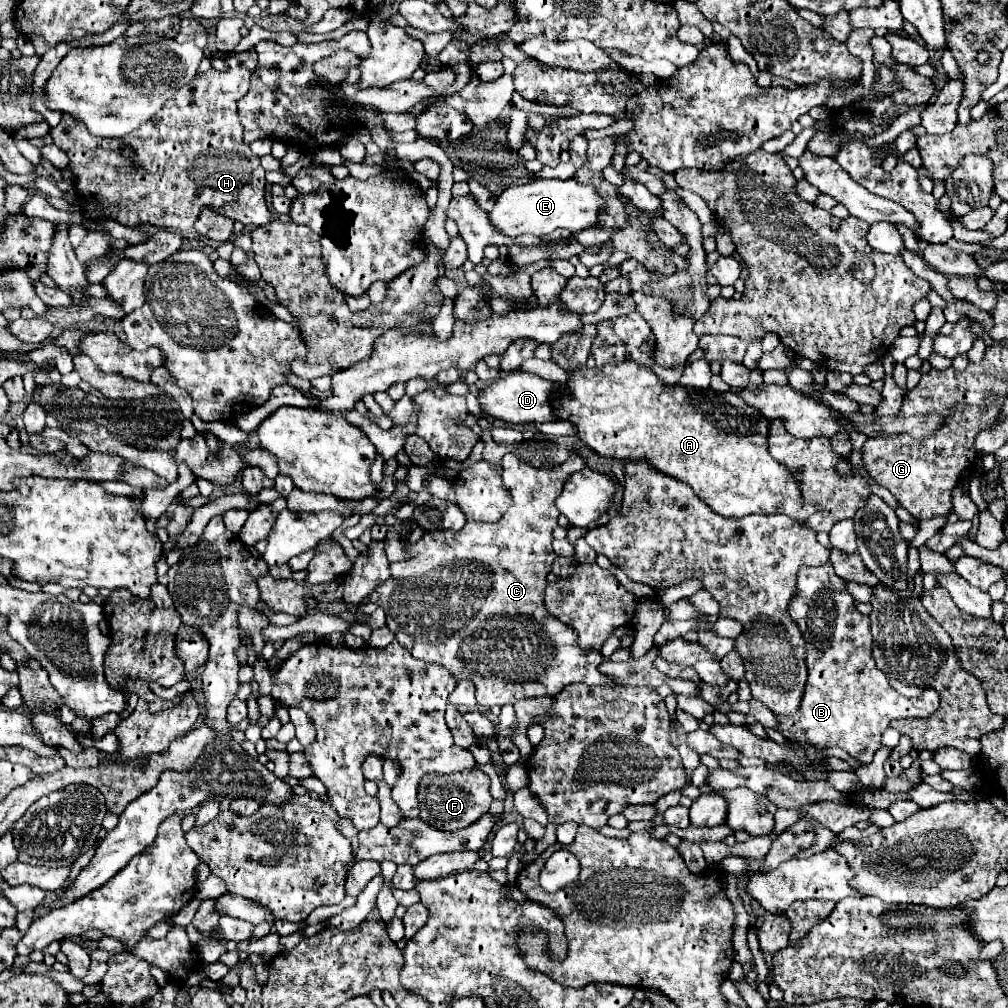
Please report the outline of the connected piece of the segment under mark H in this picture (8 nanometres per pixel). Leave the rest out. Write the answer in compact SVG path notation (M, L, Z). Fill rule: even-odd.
M254 48L246 52L228 54L224 58L228 70L226 72L198 72L186 88L172 92L170 100L162 108L160 118L142 124L142 128L130 132L130 136L118 138L98 138L92 136L76 118L68 114L62 116L56 128L50 128L50 136L58 148L62 148L70 164L68 168L74 174L74 188L76 200L88 220L110 218L124 226L138 226L138 224L156 224L164 226L172 232L184 232L194 226L200 212L208 206L214 208L218 214L238 220L246 226L262 226L270 222L270 210L264 200L264 168L260 166L260 158L252 154L250 146L242 140L242 126L238 122L236 102L248 92L250 78L258 64L258 54ZM130 144L136 150L136 158L126 160L120 154L120 146Z

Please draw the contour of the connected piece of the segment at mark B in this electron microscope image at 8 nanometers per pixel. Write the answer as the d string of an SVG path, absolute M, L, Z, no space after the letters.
M830 562L818 568L802 566L802 570L798 570L796 594L788 604L788 614L800 628L802 638L806 640L806 666L808 666L808 680L798 710L792 716L774 714L778 720L776 730L784 734L788 740L794 740L804 746L812 744L816 748L842 748L860 762L870 764L876 750L880 748L880 736L890 726L892 720L928 718L936 712L940 704L938 692L930 688L920 698L904 698L890 686L886 676L882 676L882 672L876 668L872 656L870 620L868 616L860 614L854 608L854 598L846 592L846 582L836 576Z

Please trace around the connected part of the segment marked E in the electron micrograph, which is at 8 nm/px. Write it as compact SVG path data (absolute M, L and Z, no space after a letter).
M532 180L528 184L506 188L490 210L490 222L506 232L506 236L534 234L544 236L556 228L568 228L572 234L598 224L598 212L606 208L606 200L590 184L576 180Z

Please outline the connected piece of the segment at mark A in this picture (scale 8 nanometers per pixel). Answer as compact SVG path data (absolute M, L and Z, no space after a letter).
M624 362L624 364L618 364L618 366L606 366L604 370L600 368L580 368L578 372L572 372L570 374L570 380L566 382L568 388L572 388L572 396L554 396L554 406L556 406L556 412L558 417L562 420L569 420L576 424L578 428L578 436L580 440L590 448L594 450L596 454L604 456L604 458L618 458L618 460L650 460L650 464L654 464L654 468L658 468L660 472L666 472L686 484L692 486L692 490L696 492L696 496L700 496L702 500L706 500L706 504L710 504L710 508L714 508L714 512L718 512L720 516L724 518L742 518L742 516L748 516L748 514L786 514L794 520L806 520L810 514L818 512L816 506L810 506L806 502L802 502L802 492L800 492L800 484L794 476L794 472L790 472L782 462L774 460L768 452L768 422L766 418L750 404L746 404L736 392L728 390L728 392L720 392L720 390L714 390L712 386L706 388L706 390L694 390L686 388L684 392L684 400L680 398L680 390L684 390L680 384L674 384L674 386L666 386L650 368L646 366L640 366L640 364L634 364L634 362Z

